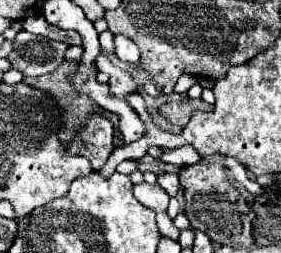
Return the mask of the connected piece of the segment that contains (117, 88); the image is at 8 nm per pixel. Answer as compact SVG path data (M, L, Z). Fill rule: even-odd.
M98 56L98 60L96 60L98 64L102 64L102 70L110 76L110 88L112 88L112 96L114 98L126 98L128 94L134 94L136 92L136 82L134 82L134 78L126 72L126 70L122 70L122 68L116 68L114 64L110 64L110 60L106 58L106 56Z

